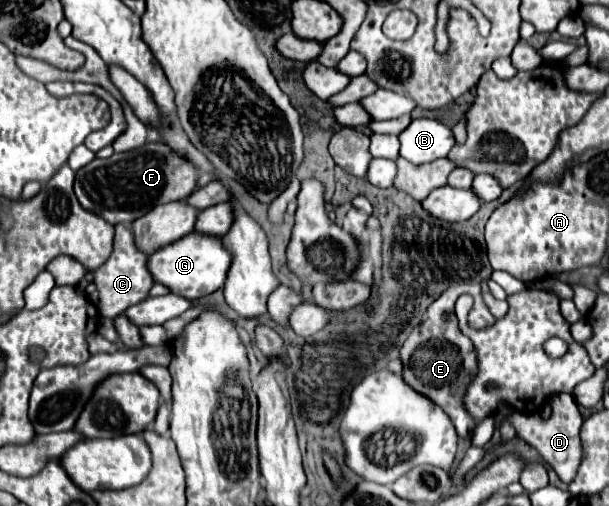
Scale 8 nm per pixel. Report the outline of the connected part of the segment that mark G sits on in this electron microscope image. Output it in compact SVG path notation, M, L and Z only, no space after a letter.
M192 233L152 253L148 257L148 271L152 271L152 277L156 279L156 283L162 283L164 287L168 287L170 293L176 293L188 301L194 301L214 293L224 285L230 261L232 261L232 255L224 249L220 237Z

